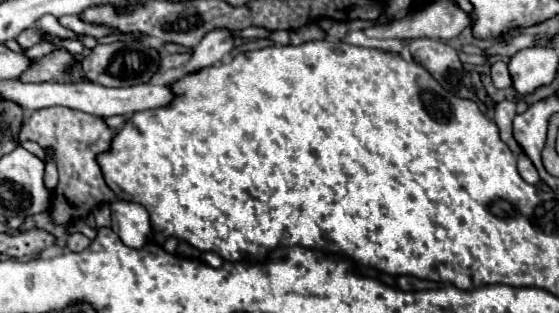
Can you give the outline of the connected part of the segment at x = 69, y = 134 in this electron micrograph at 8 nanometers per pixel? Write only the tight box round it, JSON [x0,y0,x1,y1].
[20,107,116,225]

